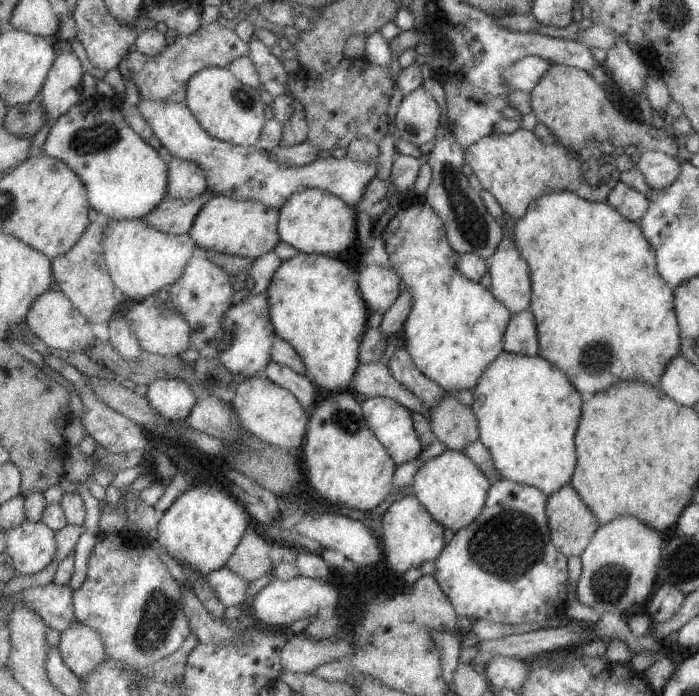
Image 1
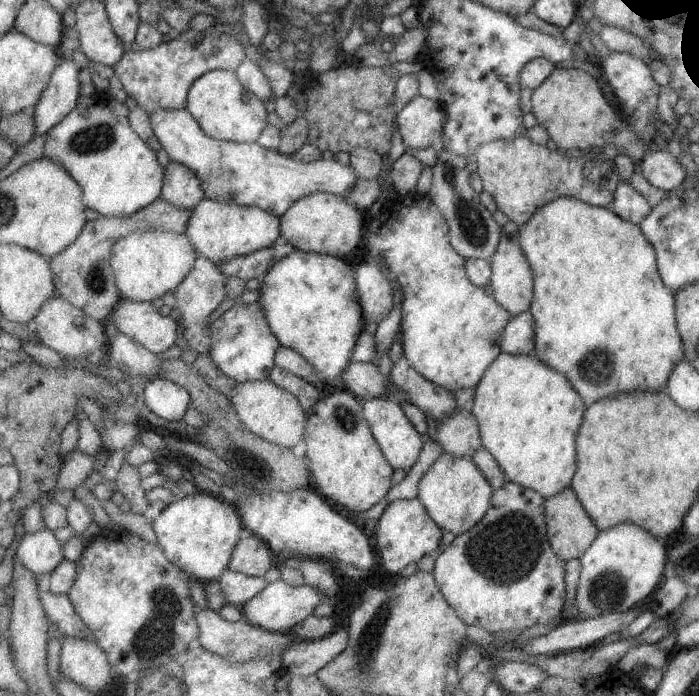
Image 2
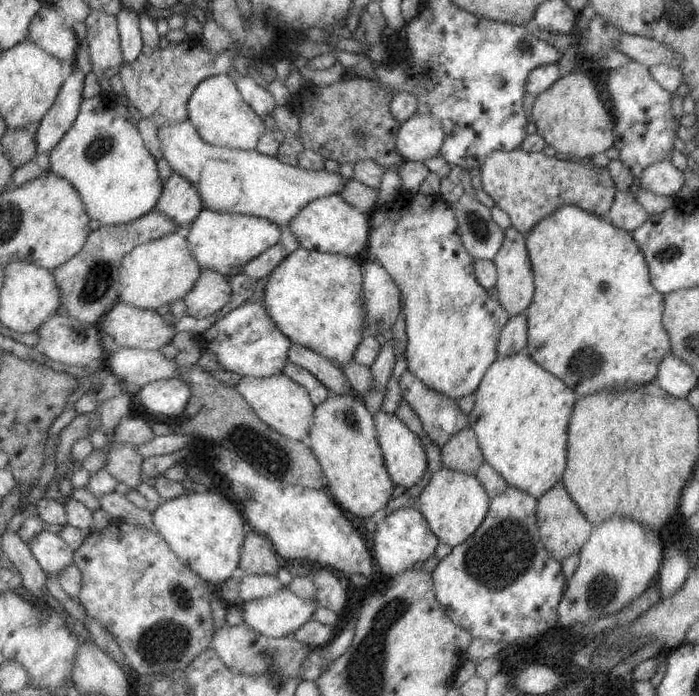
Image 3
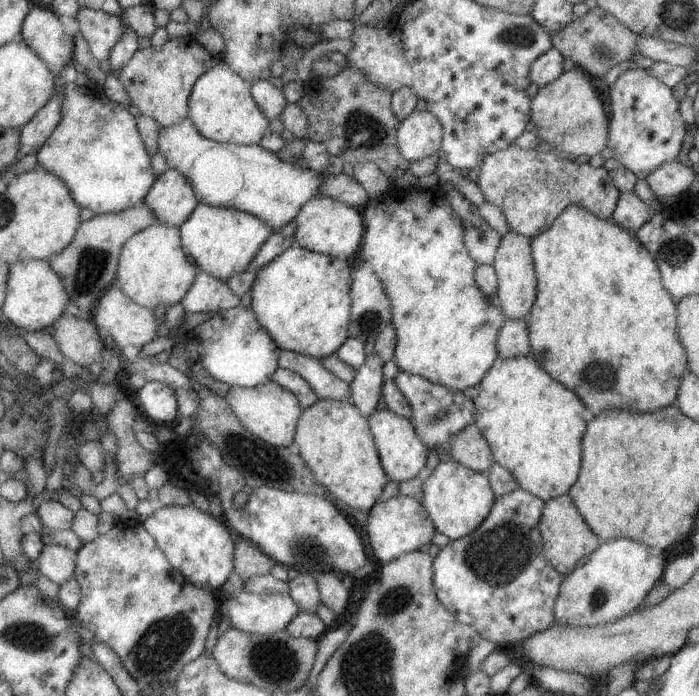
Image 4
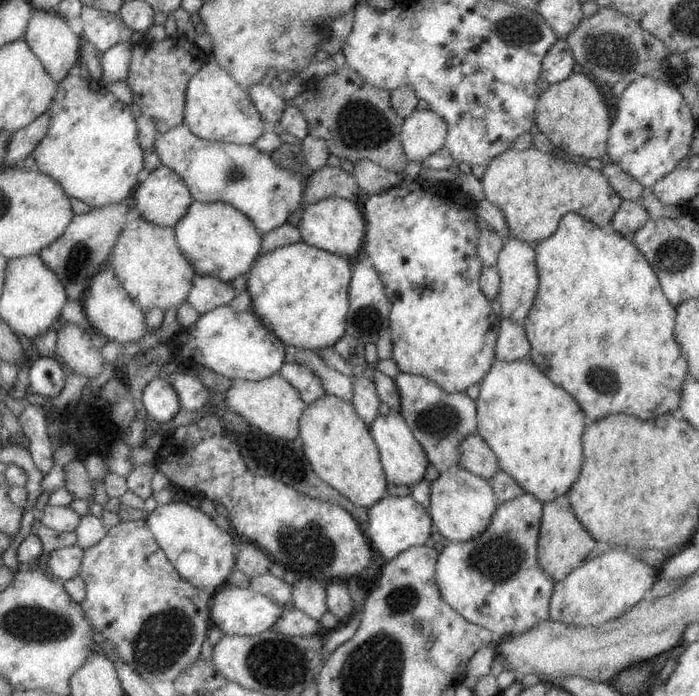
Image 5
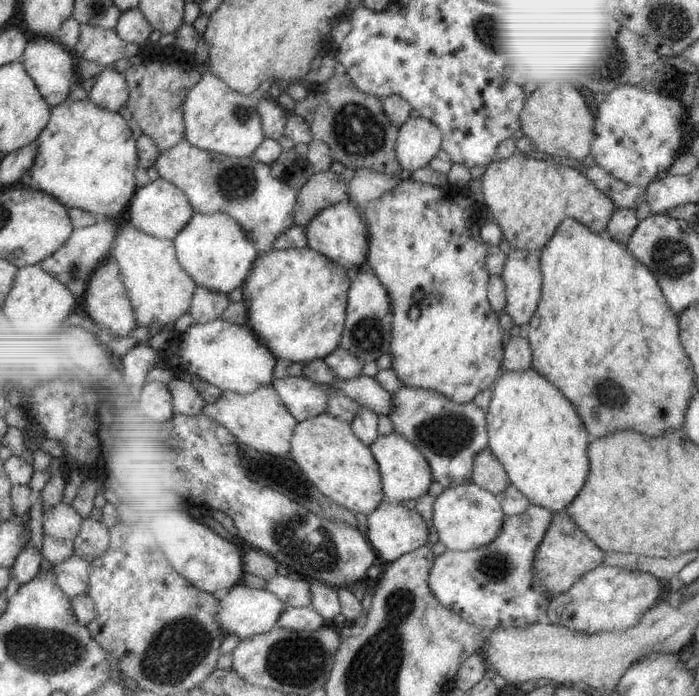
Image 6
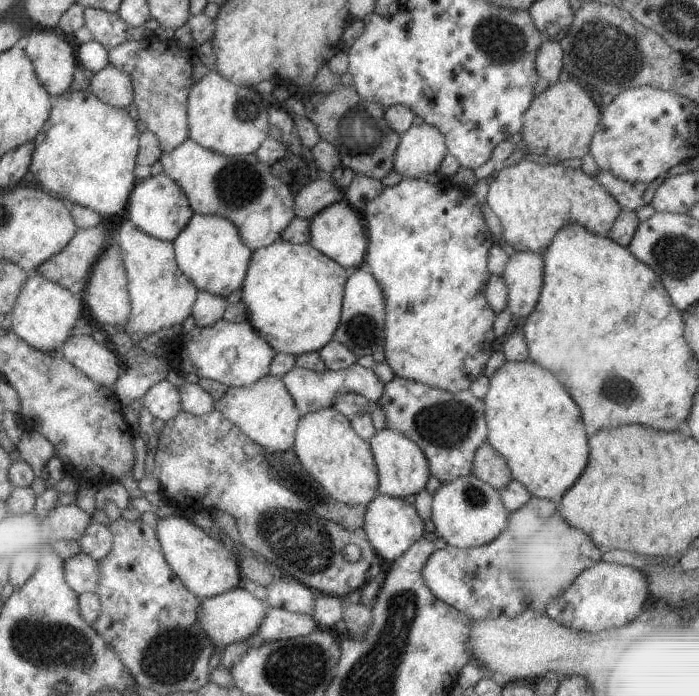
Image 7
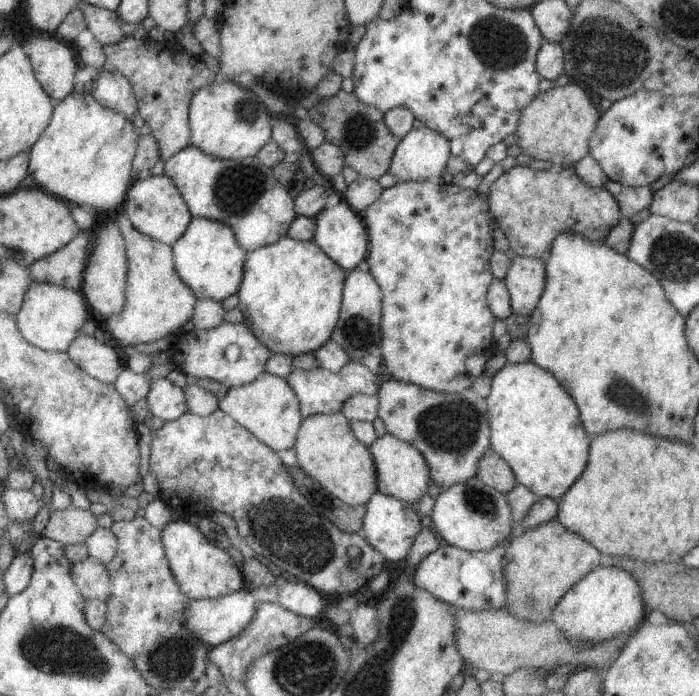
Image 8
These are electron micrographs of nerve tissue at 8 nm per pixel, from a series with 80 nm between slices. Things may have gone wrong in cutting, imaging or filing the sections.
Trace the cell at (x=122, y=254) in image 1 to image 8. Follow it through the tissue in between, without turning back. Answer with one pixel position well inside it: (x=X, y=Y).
(x=157, y=303)

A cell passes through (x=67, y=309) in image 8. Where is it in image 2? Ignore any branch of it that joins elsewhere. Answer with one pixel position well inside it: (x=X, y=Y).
(x=25, y=282)

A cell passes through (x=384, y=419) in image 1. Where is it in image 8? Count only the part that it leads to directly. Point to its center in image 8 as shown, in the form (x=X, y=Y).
(x=401, y=472)

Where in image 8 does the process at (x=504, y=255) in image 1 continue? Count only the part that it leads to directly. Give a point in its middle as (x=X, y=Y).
(x=525, y=280)

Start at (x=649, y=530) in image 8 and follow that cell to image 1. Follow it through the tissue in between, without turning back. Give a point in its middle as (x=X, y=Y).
(x=638, y=454)

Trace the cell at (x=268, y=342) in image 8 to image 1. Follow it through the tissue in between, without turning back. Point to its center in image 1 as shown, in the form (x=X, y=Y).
(x=315, y=303)

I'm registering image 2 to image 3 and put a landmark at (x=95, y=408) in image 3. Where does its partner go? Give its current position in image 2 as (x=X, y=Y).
(x=103, y=407)

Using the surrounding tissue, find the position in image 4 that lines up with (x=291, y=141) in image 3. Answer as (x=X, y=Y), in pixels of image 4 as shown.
(x=295, y=135)

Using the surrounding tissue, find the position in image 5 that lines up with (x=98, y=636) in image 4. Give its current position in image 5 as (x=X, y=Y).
(x=97, y=624)

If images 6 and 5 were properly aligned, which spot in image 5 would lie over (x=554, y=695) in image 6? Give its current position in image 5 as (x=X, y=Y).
(x=551, y=691)

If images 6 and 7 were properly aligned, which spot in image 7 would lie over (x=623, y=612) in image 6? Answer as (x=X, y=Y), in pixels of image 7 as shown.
(x=617, y=606)

